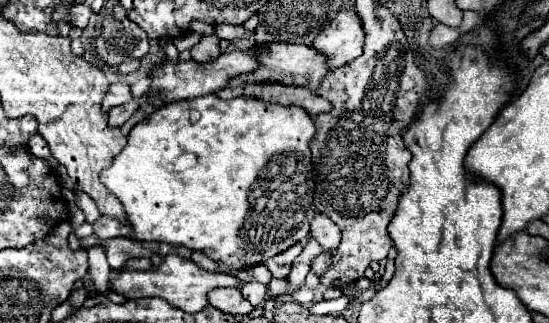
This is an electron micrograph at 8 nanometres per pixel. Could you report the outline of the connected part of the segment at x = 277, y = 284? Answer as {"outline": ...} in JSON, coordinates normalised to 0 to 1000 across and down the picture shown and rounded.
{"outline":[[[495,858],[495,870],[488,876],[488,901],[492,901],[492,920],[506,926],[510,913],[521,907],[521,864],[503,864],[503,858]]]}

